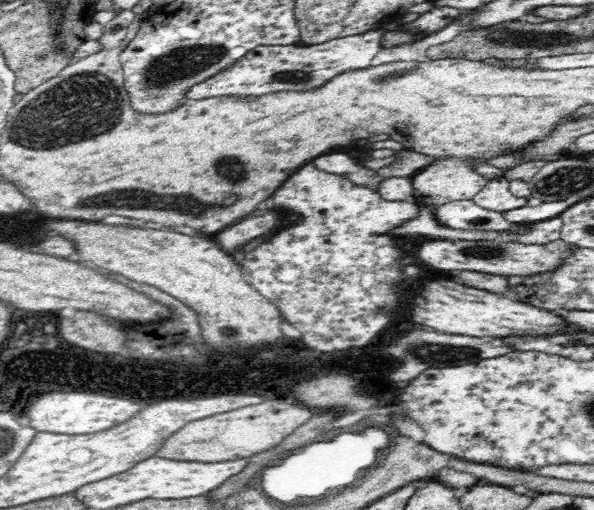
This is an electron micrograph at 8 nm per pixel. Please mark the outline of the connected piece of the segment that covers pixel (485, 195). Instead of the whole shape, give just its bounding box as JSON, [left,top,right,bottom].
[473,176,527,213]

